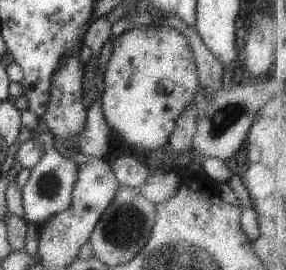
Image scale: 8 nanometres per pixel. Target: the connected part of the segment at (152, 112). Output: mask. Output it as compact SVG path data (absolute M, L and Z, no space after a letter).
M164 22L150 23L138 29L115 31L106 47L108 61L102 71L102 93L100 111L110 131L122 137L123 144L151 152L167 145L180 112L193 103L199 83L196 75L194 55L184 35Z

